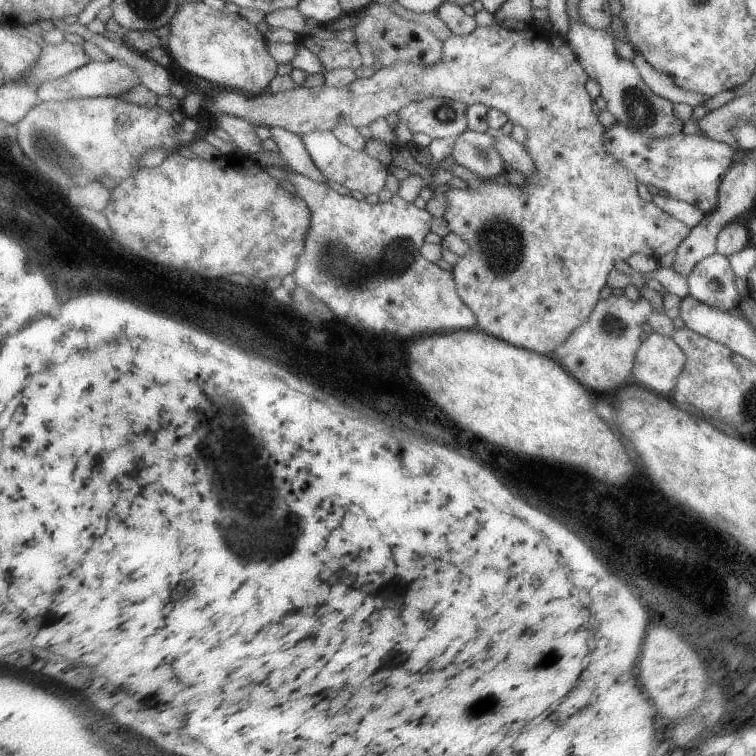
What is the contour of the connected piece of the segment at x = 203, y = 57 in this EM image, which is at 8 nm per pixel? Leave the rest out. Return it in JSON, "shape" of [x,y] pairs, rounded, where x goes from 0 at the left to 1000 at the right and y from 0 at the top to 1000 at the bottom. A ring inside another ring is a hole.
{"shape":[[[243,4],[226,30],[222,65],[249,95],[296,116],[332,126],[356,119],[368,101],[368,79],[354,66],[356,54],[321,19],[286,13],[275,4]]]}

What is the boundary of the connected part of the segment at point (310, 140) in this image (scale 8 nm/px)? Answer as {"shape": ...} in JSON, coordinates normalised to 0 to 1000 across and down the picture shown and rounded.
{"shape":[[[415,173],[401,179],[418,217],[429,230],[439,238],[448,241],[463,251],[475,251],[481,258],[503,257],[513,243],[517,228],[507,212],[492,206],[487,200],[475,200],[456,189],[442,173]]]}

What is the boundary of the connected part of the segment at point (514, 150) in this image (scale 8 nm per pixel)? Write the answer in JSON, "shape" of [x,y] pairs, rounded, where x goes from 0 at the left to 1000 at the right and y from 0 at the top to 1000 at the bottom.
{"shape":[[[649,171],[648,175],[660,185],[657,194],[677,222],[690,228],[697,235],[713,230],[709,210],[694,189],[684,188],[675,179],[669,180],[664,172]]]}

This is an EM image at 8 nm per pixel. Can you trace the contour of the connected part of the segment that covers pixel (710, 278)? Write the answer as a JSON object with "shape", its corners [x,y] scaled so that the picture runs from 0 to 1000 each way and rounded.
{"shape":[[[947,333],[930,341],[909,365],[911,389],[927,401],[964,411],[980,396],[974,366],[963,340]]]}

